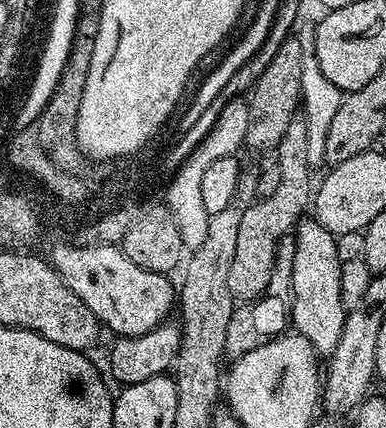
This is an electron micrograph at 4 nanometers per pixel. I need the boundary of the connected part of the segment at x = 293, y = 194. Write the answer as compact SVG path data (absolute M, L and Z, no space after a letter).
M302 116L290 120L286 136L276 146L274 160L278 164L280 182L274 196L257 197L238 227L238 244L234 260L230 264L230 292L237 303L259 299L273 285L272 273L276 263L276 249L282 239L295 231L297 222L305 217L307 208L314 198L314 163L310 160L310 140L306 136L306 120Z

